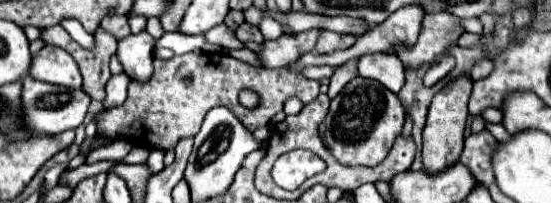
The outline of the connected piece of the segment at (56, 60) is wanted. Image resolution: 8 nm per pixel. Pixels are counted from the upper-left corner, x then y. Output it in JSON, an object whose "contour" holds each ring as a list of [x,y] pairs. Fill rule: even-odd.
{"contour":[[[46,44],[36,56],[32,56],[28,74],[36,80],[60,84],[66,88],[82,86],[82,76],[72,56],[66,50],[58,46],[50,46],[50,44]]]}

